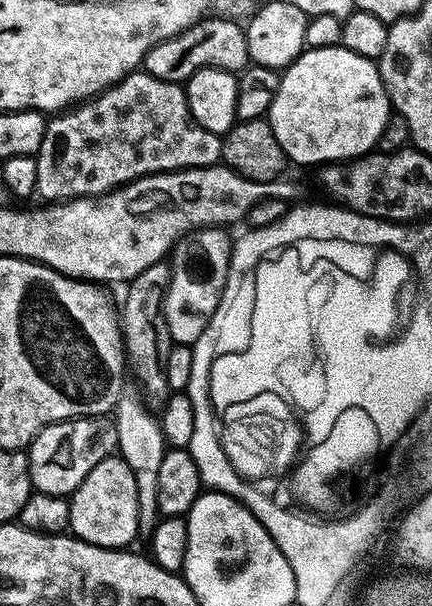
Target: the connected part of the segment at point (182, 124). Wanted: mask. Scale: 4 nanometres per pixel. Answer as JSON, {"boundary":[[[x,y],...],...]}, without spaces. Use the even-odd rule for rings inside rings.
{"boundary":[[[139,69],[130,75],[124,75],[118,83],[114,83],[106,91],[101,91],[98,95],[47,119],[45,137],[41,141],[41,149],[35,159],[35,164],[37,165],[37,185],[35,190],[38,198],[49,199],[45,201],[70,201],[72,199],[105,195],[109,191],[122,188],[135,179],[142,179],[146,175],[160,175],[163,171],[187,171],[190,167],[214,167],[220,162],[222,143],[223,140],[220,136],[214,135],[209,129],[205,129],[195,120],[193,113],[189,113],[187,93],[180,84],[158,79]]]}

